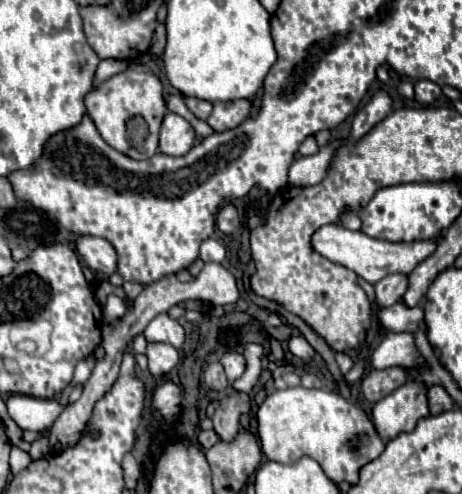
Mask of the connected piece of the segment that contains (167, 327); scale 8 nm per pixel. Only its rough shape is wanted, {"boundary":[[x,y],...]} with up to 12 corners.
{"boundary":[[167,313],[157,315],[143,335],[179,349],[185,329]]}

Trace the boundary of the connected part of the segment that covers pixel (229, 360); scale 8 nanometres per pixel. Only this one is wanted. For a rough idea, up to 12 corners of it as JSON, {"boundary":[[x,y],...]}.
{"boundary":[[241,353],[221,357],[231,383],[245,373],[245,357]]}

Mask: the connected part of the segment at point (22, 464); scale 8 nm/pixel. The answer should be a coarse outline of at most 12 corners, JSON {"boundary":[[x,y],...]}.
{"boundary":[[11,449],[11,473],[17,475],[31,463],[29,453]]}

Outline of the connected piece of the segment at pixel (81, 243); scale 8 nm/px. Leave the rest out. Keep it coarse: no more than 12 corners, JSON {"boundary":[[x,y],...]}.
{"boundary":[[85,235],[77,251],[97,275],[117,273],[117,251],[109,241]]}

